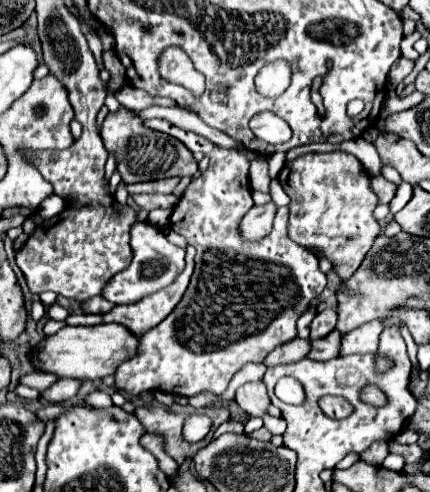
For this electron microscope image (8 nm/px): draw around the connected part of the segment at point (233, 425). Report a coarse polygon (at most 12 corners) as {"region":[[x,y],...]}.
{"region":[[234,418],[224,422],[213,434],[213,440],[227,432],[241,434],[244,426]]}

